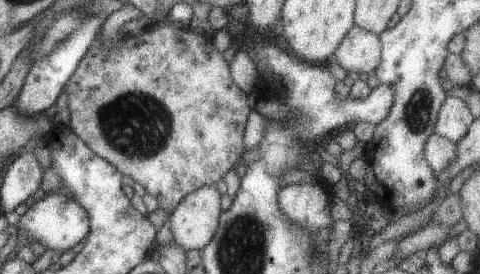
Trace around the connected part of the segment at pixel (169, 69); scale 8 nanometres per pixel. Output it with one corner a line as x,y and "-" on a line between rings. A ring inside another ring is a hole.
152,22
145,30
142,30
138,36
125,36
116,46
100,46
98,38
90,44
88,52
82,56
78,67
68,78
68,82
64,84
62,92
66,95
66,104
68,104
68,112
70,114
70,122
68,128
78,136
86,144
87,148
99,158
106,160
115,170
120,172
120,175
126,175
141,185
146,193
154,196
157,201
157,207
161,208
167,218
163,226
158,230
155,240
158,246
170,244
173,242
170,231
168,218
172,210
176,208
180,200
189,193
195,192
198,188
206,186
215,186
229,170
232,170
234,165
242,163
241,154
244,151
242,144
243,133
246,126
250,108
246,103
246,95
234,84
230,77
229,64
224,61
222,54
218,52
213,44
213,40
206,40
204,36
196,34
188,27
180,25
166,24
166,22

